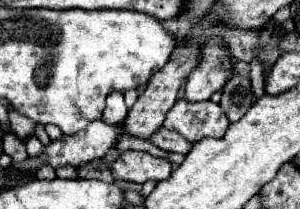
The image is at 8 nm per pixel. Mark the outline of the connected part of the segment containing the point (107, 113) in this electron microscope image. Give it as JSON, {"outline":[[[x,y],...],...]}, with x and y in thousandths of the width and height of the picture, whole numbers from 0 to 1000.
{"outline":[[[373,440],[353,469],[353,517],[347,517],[347,574],[367,593],[393,593],[427,555],[427,507],[413,498],[413,459],[400,440]]]}

